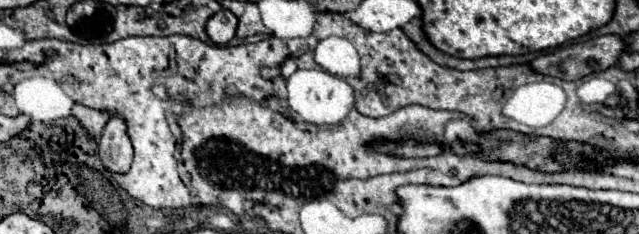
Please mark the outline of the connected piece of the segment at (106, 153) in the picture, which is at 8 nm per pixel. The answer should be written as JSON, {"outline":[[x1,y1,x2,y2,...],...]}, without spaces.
{"outline":[[112,116,104,128,104,136,98,142,98,154,102,164,110,172,124,172,132,162,132,142,126,132,126,122,120,116]]}

